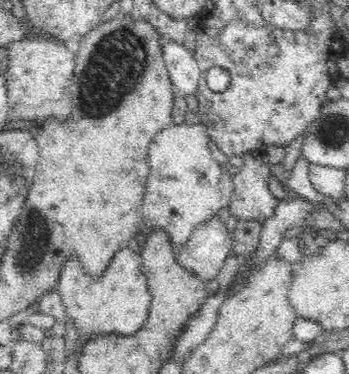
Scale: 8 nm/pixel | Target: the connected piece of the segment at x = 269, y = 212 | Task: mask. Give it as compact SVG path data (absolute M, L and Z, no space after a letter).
M265 154L242 156L245 164L233 173L234 189L229 201L230 214L238 220L264 222L273 216L277 199L271 194L268 180L271 163Z

